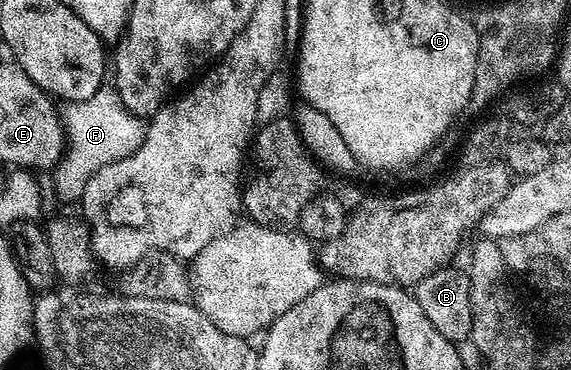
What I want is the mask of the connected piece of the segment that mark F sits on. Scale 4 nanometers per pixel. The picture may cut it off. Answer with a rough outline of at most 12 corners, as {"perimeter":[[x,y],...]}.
{"perimeter":[[114,87],[61,108],[55,192],[82,201],[95,172],[132,156],[145,124]]}

